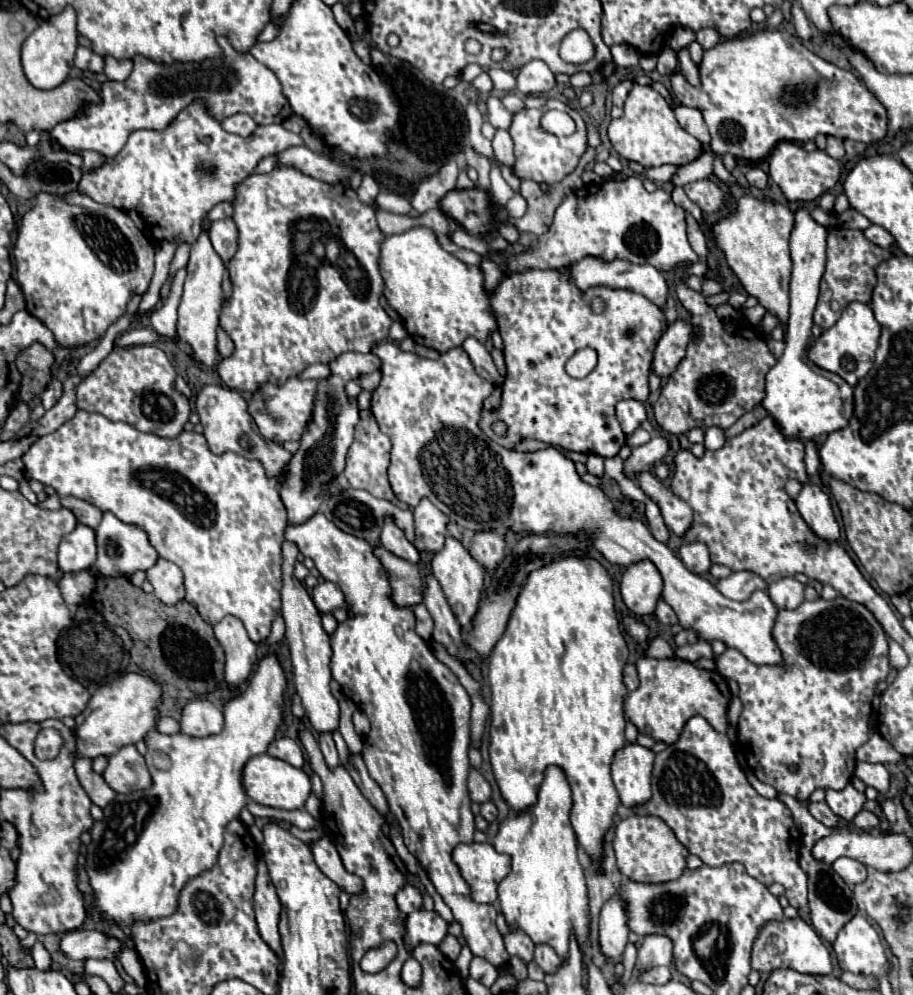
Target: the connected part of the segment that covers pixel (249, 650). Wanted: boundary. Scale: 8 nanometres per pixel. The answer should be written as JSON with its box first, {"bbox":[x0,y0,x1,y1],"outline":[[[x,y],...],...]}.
{"bbox":[214,617,258,691],"outline":[[[224,617],[220,623],[214,625],[214,633],[226,653],[226,669],[224,669],[226,685],[228,689],[234,691],[252,673],[252,667],[258,659],[256,645],[246,635],[242,621],[236,617]]]}

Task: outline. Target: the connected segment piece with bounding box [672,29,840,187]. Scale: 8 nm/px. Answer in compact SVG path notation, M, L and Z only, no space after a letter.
M756 31L746 37L724 39L716 47L704 51L704 59L700 65L702 85L692 87L682 73L672 75L672 95L688 107L696 107L702 111L702 117L712 135L712 153L702 153L696 161L678 167L672 183L684 187L692 181L706 179L712 175L712 159L716 153L732 153L734 157L742 157L746 161L760 161L780 143L780 141L814 141L818 133L830 135L830 75L840 67L832 67L832 63L808 51L800 39L788 31Z

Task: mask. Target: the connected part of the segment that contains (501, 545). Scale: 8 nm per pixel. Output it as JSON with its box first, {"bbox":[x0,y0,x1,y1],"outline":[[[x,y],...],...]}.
{"bbox":[466,531,506,571],"outline":[[[478,531],[472,535],[466,547],[484,571],[494,571],[504,559],[506,541],[504,535],[500,535],[498,531]]]}

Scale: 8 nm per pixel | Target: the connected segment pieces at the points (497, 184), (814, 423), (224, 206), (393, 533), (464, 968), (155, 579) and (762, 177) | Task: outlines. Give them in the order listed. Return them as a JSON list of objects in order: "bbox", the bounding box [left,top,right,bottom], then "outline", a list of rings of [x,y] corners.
[{"bbox":[490,165,514,205],"outline":[[[492,165],[490,181],[492,181],[492,193],[494,193],[494,199],[496,199],[500,205],[504,205],[504,203],[514,195],[514,193],[512,193],[512,189],[508,187],[508,183],[502,179],[498,167],[494,167],[494,165]]]},{"bbox":[762,209,854,441],"outline":[[[808,209],[794,213],[796,223],[790,237],[792,253],[792,281],[790,281],[790,317],[786,323],[786,349],[778,363],[766,375],[766,397],[762,407],[776,419],[784,435],[808,441],[822,435],[830,435],[848,425],[854,413],[854,387],[848,385],[840,375],[820,369],[808,359],[808,349],[814,343],[812,335],[812,313],[818,301],[820,279],[826,263],[826,229],[818,225]]]},{"bbox":[206,201,234,223],"outline":[[[222,201],[222,203],[214,205],[214,207],[208,211],[208,215],[206,215],[206,221],[208,221],[208,223],[214,223],[214,221],[220,221],[220,219],[232,217],[232,211],[234,211],[232,203],[230,203],[230,201]]]},{"bbox":[380,517,420,563],"outline":[[[392,517],[384,519],[384,527],[382,527],[382,535],[380,535],[380,543],[392,551],[394,555],[410,561],[410,563],[418,563],[420,561],[420,553],[418,549],[406,539],[404,531],[394,523]]]},{"bbox":[455,945,473,979],"outline":[[[467,945],[463,946],[461,952],[455,962],[455,967],[458,969],[458,973],[462,979],[466,979],[469,977],[469,965],[472,960],[473,955]]]},{"bbox":[146,559,184,605],"outline":[[[158,559],[154,567],[146,571],[148,581],[154,585],[154,595],[164,603],[164,605],[176,605],[184,599],[184,575],[178,565]]]},{"bbox":[746,167,768,189],"outline":[[[752,167],[752,169],[748,169],[748,173],[746,173],[746,181],[748,181],[752,187],[764,189],[764,187],[766,187],[766,181],[768,181],[768,175],[766,175],[760,167]]]}]

